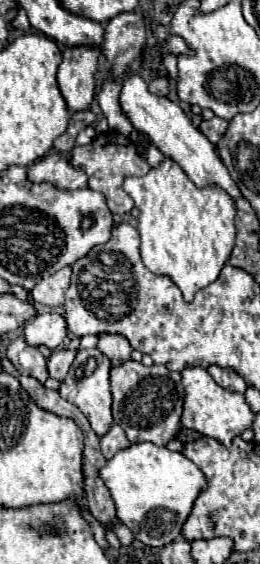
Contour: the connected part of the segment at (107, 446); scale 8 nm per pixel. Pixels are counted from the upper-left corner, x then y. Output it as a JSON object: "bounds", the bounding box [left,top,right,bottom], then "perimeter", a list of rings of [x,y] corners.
{"bounds":[101,424,131,458],"perimeter":[[[113,424],[111,430],[101,438],[101,452],[103,452],[105,458],[111,458],[115,452],[129,448],[129,446],[131,446],[131,442],[127,440],[123,428],[117,426],[117,424]]]}

